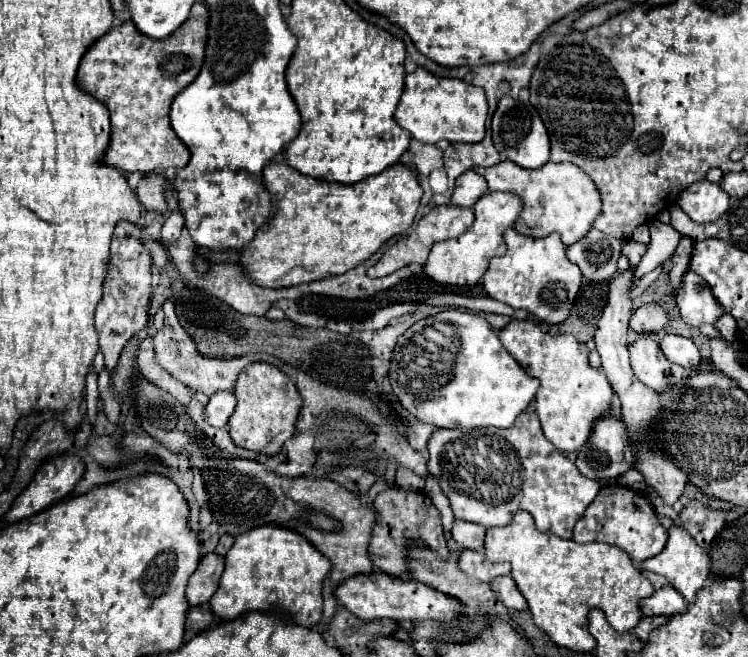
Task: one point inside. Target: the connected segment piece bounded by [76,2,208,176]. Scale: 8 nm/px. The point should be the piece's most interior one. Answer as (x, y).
(137, 78)

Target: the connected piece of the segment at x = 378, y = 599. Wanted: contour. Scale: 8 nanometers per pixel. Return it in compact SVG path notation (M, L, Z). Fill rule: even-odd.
M374 570L372 574L360 574L344 580L336 588L336 600L342 602L354 616L362 620L374 620L374 618L390 618L390 620L440 620L440 622L452 622L460 616L462 604L454 600L452 596L446 596L422 582L414 580L400 580L394 576L388 576L380 570Z

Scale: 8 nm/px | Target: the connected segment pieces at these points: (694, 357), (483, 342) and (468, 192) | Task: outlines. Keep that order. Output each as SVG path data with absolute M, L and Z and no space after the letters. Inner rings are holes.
M668 334L660 340L660 348L664 352L664 356L674 362L684 366L686 370L696 370L702 362L700 350L694 344L694 340L684 338L684 336L676 336L676 334Z
M460 310L418 320L400 336L390 362L390 384L414 418L440 428L510 428L540 386L502 348L482 316Z
M468 170L456 180L450 204L464 206L464 208L474 208L476 200L484 194L486 194L486 180L480 174L476 174L474 170Z

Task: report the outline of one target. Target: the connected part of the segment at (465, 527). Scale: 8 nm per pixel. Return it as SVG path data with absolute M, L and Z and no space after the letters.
M454 520L450 532L452 532L452 538L456 540L456 544L460 544L462 548L484 550L484 534L486 534L484 526L472 524L472 522Z

